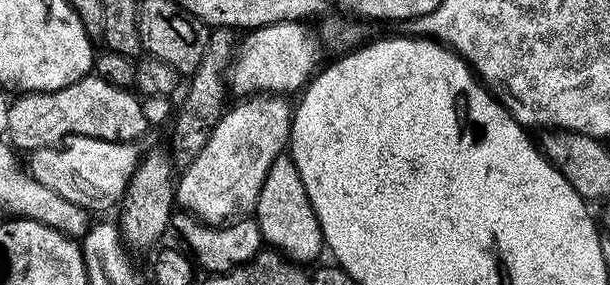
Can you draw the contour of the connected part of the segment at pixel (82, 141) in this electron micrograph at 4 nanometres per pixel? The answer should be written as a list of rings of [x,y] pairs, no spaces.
[[[91,136],[64,138],[58,145],[44,146],[28,155],[28,173],[63,200],[81,206],[86,212],[116,207],[125,196],[137,163],[143,157],[140,145],[132,142],[108,142]]]

